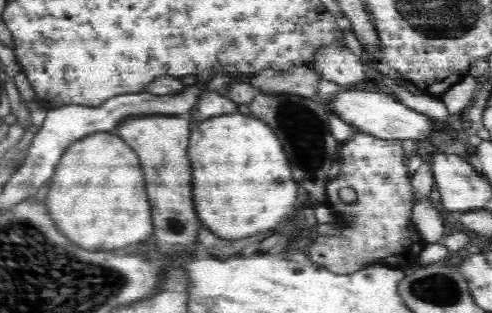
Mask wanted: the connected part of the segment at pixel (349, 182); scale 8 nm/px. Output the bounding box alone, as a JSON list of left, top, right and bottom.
[307,132,428,275]

